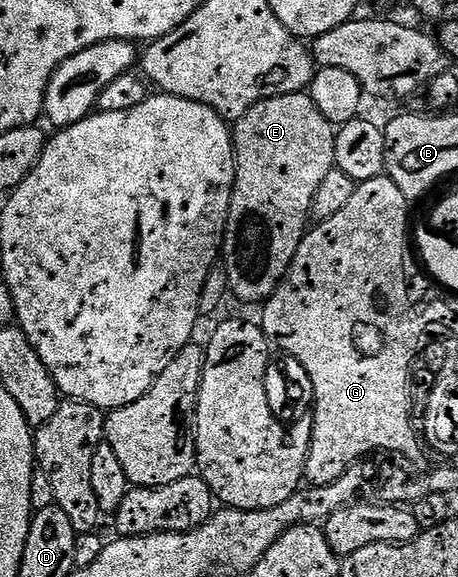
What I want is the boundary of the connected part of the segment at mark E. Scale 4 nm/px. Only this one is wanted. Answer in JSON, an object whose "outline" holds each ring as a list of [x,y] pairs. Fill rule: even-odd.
{"outline":[[[293,92],[287,96],[274,96],[271,100],[262,100],[256,106],[252,106],[252,110],[248,110],[243,116],[237,117],[232,128],[234,137],[234,193],[230,199],[230,213],[226,219],[226,234],[222,238],[220,249],[220,260],[226,266],[228,282],[230,283],[229,291],[236,299],[243,300],[246,304],[259,303],[258,305],[261,305],[270,299],[270,295],[275,292],[282,279],[286,277],[286,273],[290,271],[290,264],[294,260],[296,250],[300,246],[300,242],[306,237],[308,225],[311,223],[310,212],[315,211],[316,190],[320,190],[320,182],[324,182],[324,174],[335,167],[335,133],[335,125],[327,122],[324,114],[320,114],[320,110],[306,92]]]}

